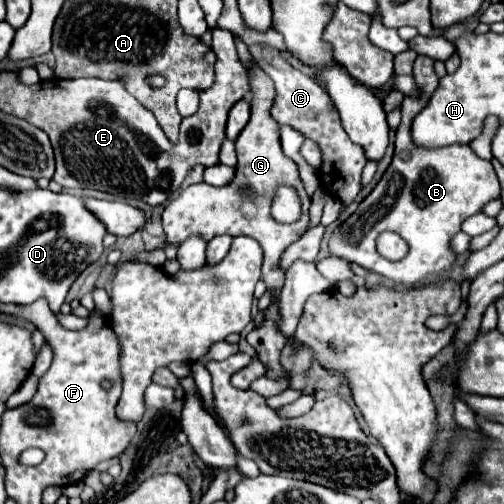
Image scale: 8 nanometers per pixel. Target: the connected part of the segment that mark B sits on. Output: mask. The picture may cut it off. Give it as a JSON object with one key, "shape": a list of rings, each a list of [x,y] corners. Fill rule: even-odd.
{"shape":[[[404,98],[402,122],[396,130],[394,158],[388,170],[384,172],[376,188],[358,204],[356,212],[340,224],[346,224],[350,228],[350,244],[346,244],[346,240],[342,240],[342,236],[338,236],[336,230],[332,232],[328,242],[330,254],[354,262],[404,286],[420,286],[430,280],[436,282],[448,278],[448,272],[456,264],[456,254],[450,248],[452,236],[460,232],[460,226],[466,218],[480,214],[490,200],[500,198],[500,182],[492,164],[488,160],[478,158],[468,144],[452,144],[436,150],[422,150],[410,140],[410,124],[424,106],[424,98]]]}

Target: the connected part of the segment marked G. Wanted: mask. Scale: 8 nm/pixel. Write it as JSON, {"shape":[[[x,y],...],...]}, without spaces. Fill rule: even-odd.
{"shape":[[[254,64],[254,68],[252,68],[252,74],[250,74],[250,86],[252,86],[252,94],[254,94],[254,98],[252,98],[252,116],[250,116],[250,120],[248,120],[248,124],[244,126],[244,130],[240,132],[240,136],[236,138],[236,156],[238,156],[238,164],[236,164],[236,174],[234,174],[234,178],[232,178],[232,182],[228,182],[226,186],[220,186],[220,188],[214,188],[214,186],[208,186],[208,184],[204,184],[204,182],[200,182],[200,184],[192,184],[192,186],[188,186],[188,188],[186,188],[186,190],[184,190],[184,192],[182,192],[182,194],[180,194],[180,196],[176,198],[176,200],[172,200],[172,202],[170,202],[168,206],[166,206],[166,210],[164,210],[164,214],[162,214],[162,220],[164,220],[164,232],[166,232],[166,242],[168,242],[168,244],[162,244],[160,245],[159,248],[163,249],[166,245],[169,245],[169,244],[180,244],[182,240],[186,240],[186,236],[188,236],[188,234],[194,234],[194,232],[198,232],[198,234],[202,234],[202,236],[204,236],[206,240],[212,240],[212,236],[216,236],[216,234],[230,234],[230,236],[238,236],[238,234],[242,234],[242,236],[244,236],[244,234],[246,234],[246,236],[250,236],[250,238],[254,238],[254,240],[258,240],[258,242],[260,242],[260,246],[262,246],[262,250],[264,250],[264,264],[262,264],[262,280],[266,282],[266,286],[268,286],[268,290],[274,290],[274,288],[276,288],[276,290],[280,292],[280,288],[282,288],[282,280],[284,280],[284,272],[280,270],[280,266],[278,266],[278,262],[280,262],[280,256],[282,256],[282,252],[284,252],[284,250],[286,250],[286,248],[288,248],[288,246],[290,246],[292,242],[296,242],[296,240],[298,240],[298,238],[300,238],[300,236],[304,234],[304,230],[306,230],[306,226],[308,226],[308,206],[310,206],[310,198],[306,196],[306,192],[304,192],[304,186],[302,186],[302,182],[300,182],[300,178],[298,178],[298,166],[296,166],[296,164],[294,164],[294,162],[292,162],[292,160],[290,160],[288,156],[284,156],[284,152],[282,152],[282,146],[280,146],[280,138],[278,138],[278,124],[276,124],[276,122],[272,120],[272,116],[270,116],[270,100],[274,100],[274,88],[270,88],[270,80],[266,80],[266,74],[264,74],[264,72],[262,72],[262,70],[260,70],[260,68],[256,66],[256,64]],[[240,186],[250,186],[250,188],[254,190],[254,196],[250,196],[250,198],[246,198],[246,196],[240,196],[240,194],[238,194],[238,188],[240,188]],[[280,186],[290,186],[290,188],[294,188],[294,190],[298,192],[298,198],[300,198],[300,204],[302,204],[302,214],[300,214],[300,218],[298,218],[296,222],[292,222],[292,224],[282,224],[282,222],[276,222],[276,220],[272,218],[272,212],[270,212],[270,208],[272,208],[272,200],[274,200],[274,194],[276,194],[276,190],[278,190]]]}

